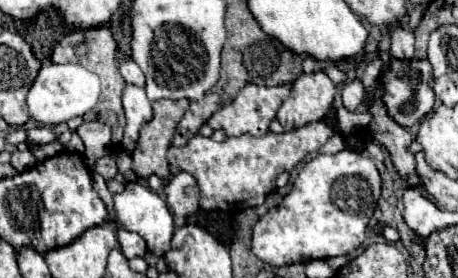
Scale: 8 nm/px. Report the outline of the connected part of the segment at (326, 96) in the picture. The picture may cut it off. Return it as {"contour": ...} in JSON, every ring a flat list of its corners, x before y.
{"contour":[[322,70,300,74,290,90,290,96,278,110,280,124,284,126,284,130,292,130,308,122,322,120,332,106,334,94,336,86]]}

